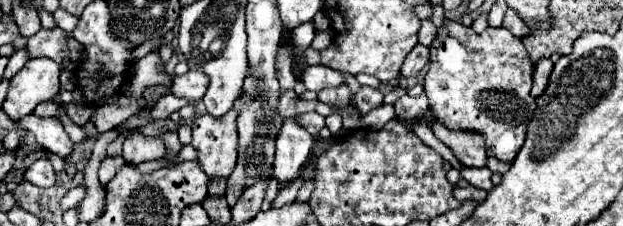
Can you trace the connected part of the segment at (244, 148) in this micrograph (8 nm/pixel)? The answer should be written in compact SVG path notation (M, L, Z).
M247 74L245 78L245 88L247 92L251 92L255 96L255 102L249 104L247 108L243 108L239 112L239 160L237 160L237 166L233 170L233 174L229 176L227 180L227 202L229 206L233 208L239 200L239 196L243 194L245 188L253 186L261 176L267 178L271 176L271 166L273 166L273 154L275 154L275 142L271 140L271 132L279 132L281 124L283 124L283 118L281 114L269 114L267 110L261 110L259 102L257 102L257 90L255 90L255 80L251 74Z

